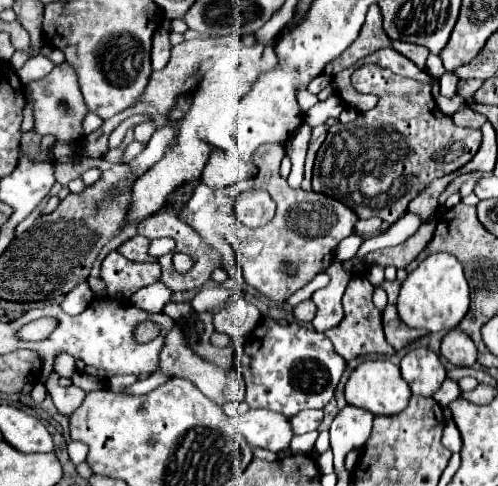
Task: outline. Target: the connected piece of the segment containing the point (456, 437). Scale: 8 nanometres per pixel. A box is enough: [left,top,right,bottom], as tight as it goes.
[442,422,462,452]

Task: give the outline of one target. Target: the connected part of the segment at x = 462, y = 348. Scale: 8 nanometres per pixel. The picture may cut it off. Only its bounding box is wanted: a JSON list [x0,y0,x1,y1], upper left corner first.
[440,330,478,366]

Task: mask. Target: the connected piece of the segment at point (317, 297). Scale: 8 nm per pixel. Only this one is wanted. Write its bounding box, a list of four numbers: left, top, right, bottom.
[312,260,350,332]

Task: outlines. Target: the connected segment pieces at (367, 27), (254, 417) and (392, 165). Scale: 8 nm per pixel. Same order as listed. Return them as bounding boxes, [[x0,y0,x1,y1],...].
[[326,6,392,76],[236,410,294,452],[312,64,482,224]]

